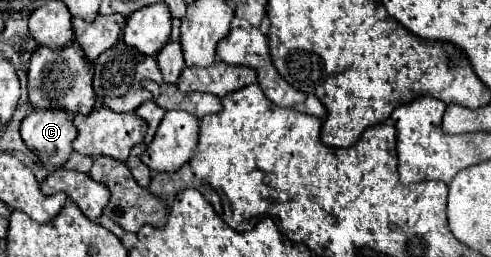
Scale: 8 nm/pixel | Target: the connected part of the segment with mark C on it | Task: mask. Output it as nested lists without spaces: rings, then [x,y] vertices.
[[[34,110],[22,120],[20,128],[24,144],[40,156],[50,172],[68,162],[76,134],[76,126],[64,110]]]

